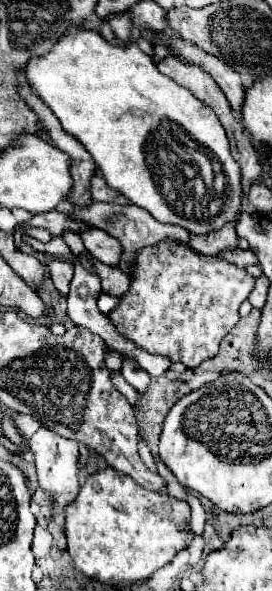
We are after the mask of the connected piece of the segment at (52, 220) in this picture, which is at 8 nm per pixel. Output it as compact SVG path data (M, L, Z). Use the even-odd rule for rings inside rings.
M51 210L49 212L37 214L33 216L33 226L37 228L45 228L45 230L51 230L53 236L65 232L65 230L71 230L75 234L81 234L81 230L89 230L91 224L85 222L85 220L79 220L75 216L71 216L69 212L63 212L63 210Z

